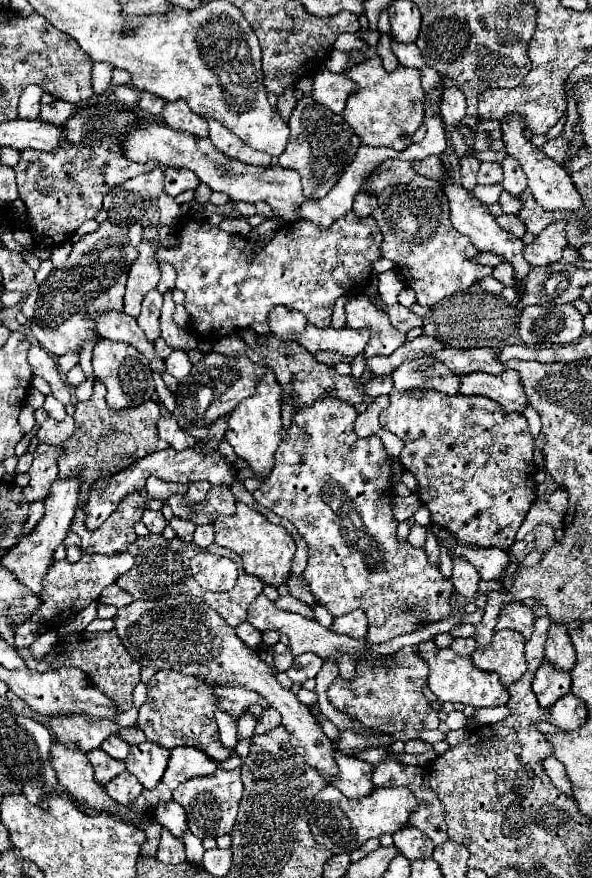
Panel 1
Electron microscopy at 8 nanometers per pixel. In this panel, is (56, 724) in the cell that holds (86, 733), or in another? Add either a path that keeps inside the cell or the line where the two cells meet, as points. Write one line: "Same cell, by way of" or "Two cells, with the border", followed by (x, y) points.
Same cell, by way of (66, 733)

